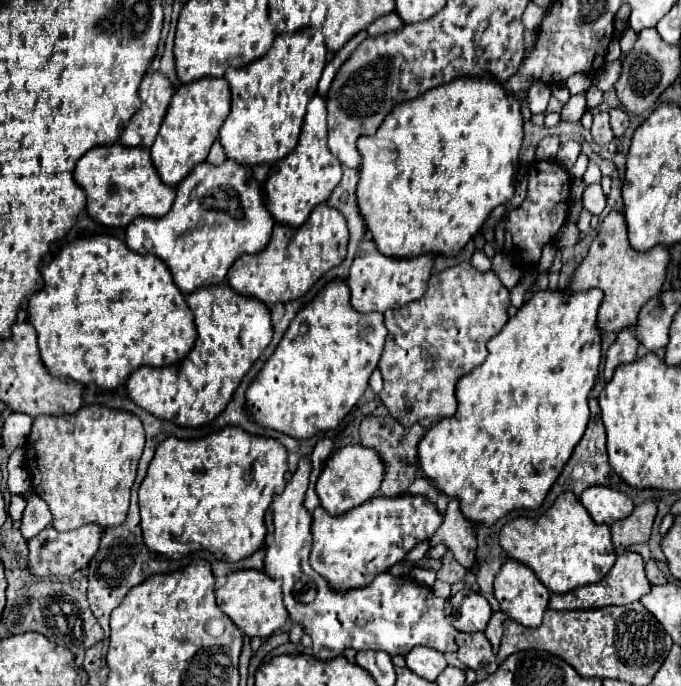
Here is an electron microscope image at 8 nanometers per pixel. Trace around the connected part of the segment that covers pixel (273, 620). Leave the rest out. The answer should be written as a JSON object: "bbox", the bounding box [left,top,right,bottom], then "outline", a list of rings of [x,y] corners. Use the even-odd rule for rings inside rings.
{"bbox":[216,570,288,636],"outline":[[[236,570],[226,576],[226,582],[216,588],[216,600],[220,610],[246,634],[246,636],[270,636],[276,634],[288,622],[288,610],[282,602],[280,580],[268,578],[262,570]]]}

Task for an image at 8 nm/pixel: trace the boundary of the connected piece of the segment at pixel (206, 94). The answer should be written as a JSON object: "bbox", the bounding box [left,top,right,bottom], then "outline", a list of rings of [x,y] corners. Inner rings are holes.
{"bbox":[150,78,230,186],"outline":[[[198,78],[188,84],[180,84],[168,106],[168,114],[160,126],[156,142],[150,148],[152,162],[160,178],[176,186],[188,176],[196,164],[204,162],[212,142],[218,138],[218,130],[230,112],[230,84],[226,78]]]}

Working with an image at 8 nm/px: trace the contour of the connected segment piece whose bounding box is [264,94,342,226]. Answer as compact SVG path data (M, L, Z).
M314 94L312 102L308 102L308 112L296 148L288 156L284 156L284 160L276 162L276 166L270 168L270 174L264 182L266 206L276 222L300 226L306 222L314 206L328 200L340 178L342 166L338 158L332 156L326 144L326 102L320 94Z

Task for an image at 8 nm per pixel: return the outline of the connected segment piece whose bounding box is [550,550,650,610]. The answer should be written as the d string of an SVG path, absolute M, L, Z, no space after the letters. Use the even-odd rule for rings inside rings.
M624 550L618 554L616 564L600 582L592 586L582 586L580 590L570 590L568 594L552 594L550 608L552 610L588 610L588 608L602 608L610 604L630 604L630 602L640 600L648 592L650 592L650 582L644 572L642 556L638 552Z

